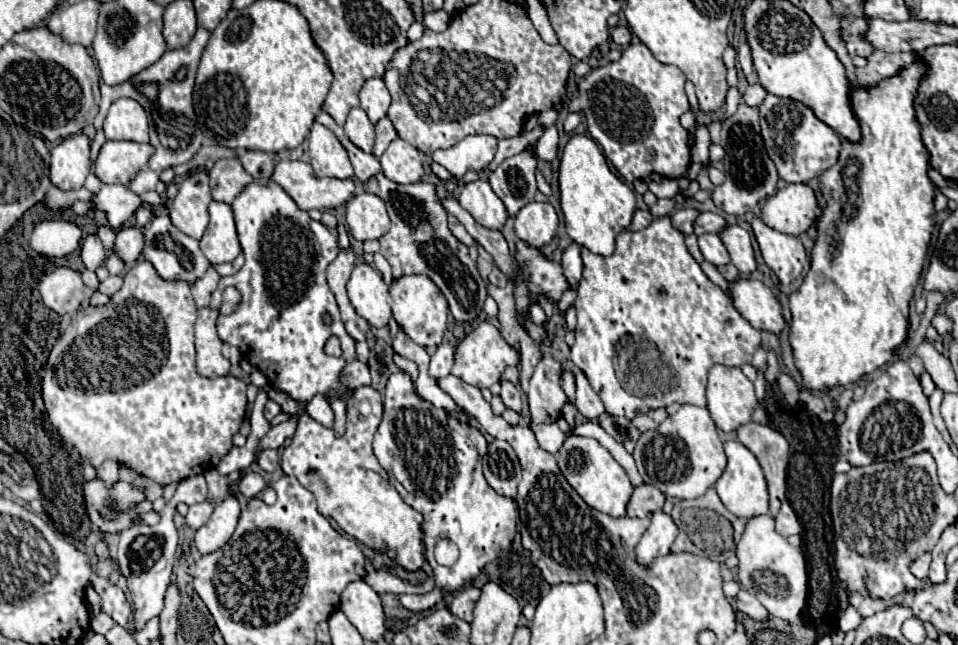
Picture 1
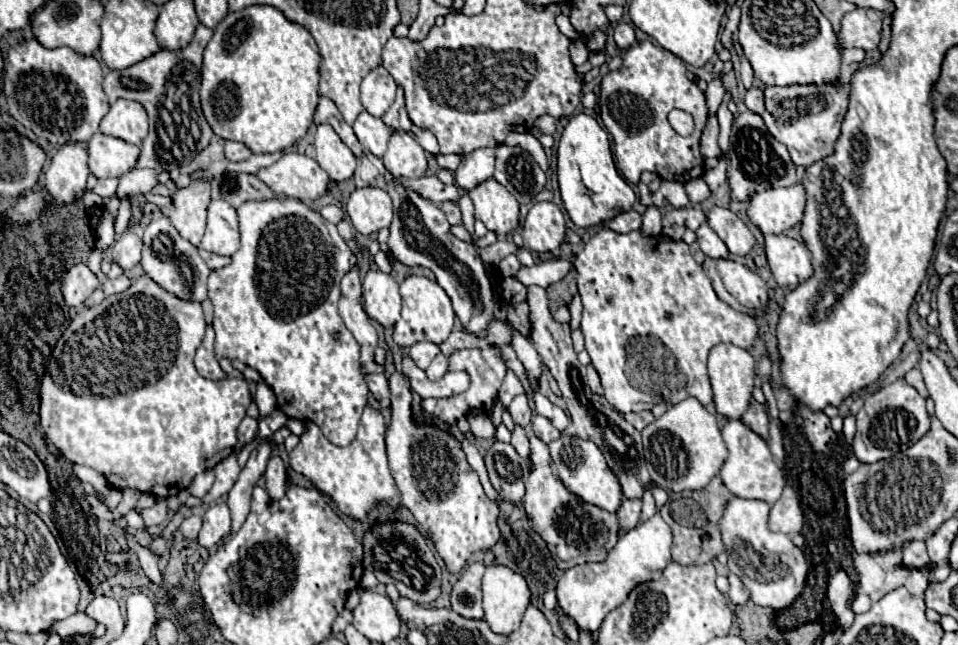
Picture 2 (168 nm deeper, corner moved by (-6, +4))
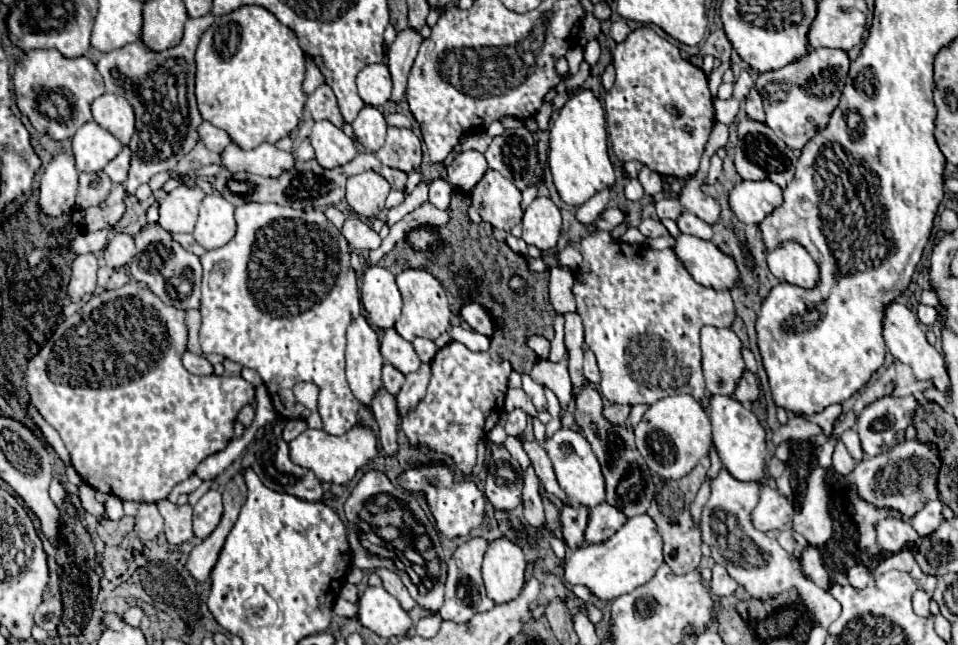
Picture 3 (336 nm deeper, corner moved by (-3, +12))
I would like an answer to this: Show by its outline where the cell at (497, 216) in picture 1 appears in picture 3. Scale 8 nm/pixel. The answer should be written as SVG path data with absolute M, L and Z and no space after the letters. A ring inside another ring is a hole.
M488 170L484 178L470 192L472 208L480 218L498 230L510 232L512 226L522 222L522 192L496 170Z

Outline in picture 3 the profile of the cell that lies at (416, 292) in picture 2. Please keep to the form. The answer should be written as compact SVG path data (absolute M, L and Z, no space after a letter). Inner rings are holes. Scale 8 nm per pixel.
M404 270L402 274L396 276L396 284L400 288L404 306L402 306L402 316L396 322L396 332L412 342L414 336L422 336L428 340L436 340L442 332L446 332L446 328L450 326L450 308L448 308L448 298L446 298L446 290L442 288L442 284L426 270Z

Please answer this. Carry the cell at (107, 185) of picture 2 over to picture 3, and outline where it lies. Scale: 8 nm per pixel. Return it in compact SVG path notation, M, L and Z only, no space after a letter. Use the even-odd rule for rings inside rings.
M124 146L122 152L110 164L106 164L104 172L112 178L112 182L126 182L128 168L130 168L130 148Z

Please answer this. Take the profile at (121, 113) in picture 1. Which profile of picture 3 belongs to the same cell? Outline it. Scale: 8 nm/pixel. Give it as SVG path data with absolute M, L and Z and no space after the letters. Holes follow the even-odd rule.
M102 94L92 102L94 122L116 136L124 146L134 134L134 110L118 94Z

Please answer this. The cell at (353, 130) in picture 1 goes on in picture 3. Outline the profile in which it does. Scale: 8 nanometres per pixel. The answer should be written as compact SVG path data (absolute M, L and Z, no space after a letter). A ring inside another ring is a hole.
M364 106L356 120L352 122L356 140L370 152L378 152L384 146L386 138L386 120L382 112L374 106Z

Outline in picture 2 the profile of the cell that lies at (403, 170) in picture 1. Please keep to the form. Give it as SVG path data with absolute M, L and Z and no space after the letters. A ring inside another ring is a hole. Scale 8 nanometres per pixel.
M395 132L389 140L389 150L383 156L385 168L395 178L421 178L427 170L425 150L409 132Z

